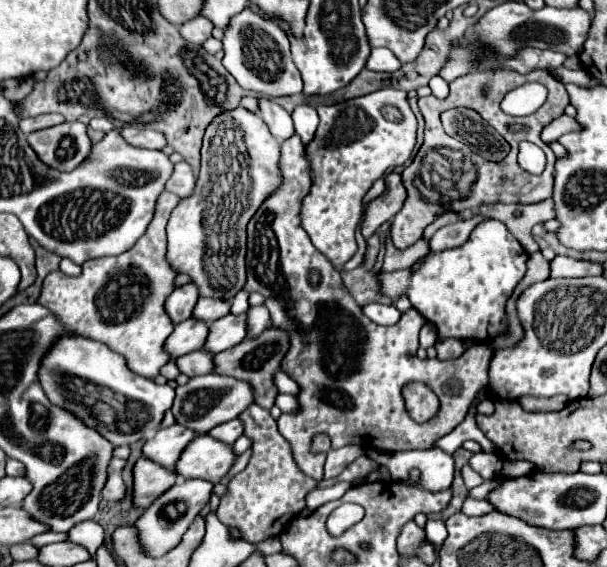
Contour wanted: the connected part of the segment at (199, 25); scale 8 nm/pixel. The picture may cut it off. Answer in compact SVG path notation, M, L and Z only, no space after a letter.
M197 16L197 18L181 24L179 30L183 32L183 38L185 38L185 40L191 40L191 42L195 42L195 44L203 44L207 38L211 38L213 24L211 24L211 20L207 20L205 16Z

